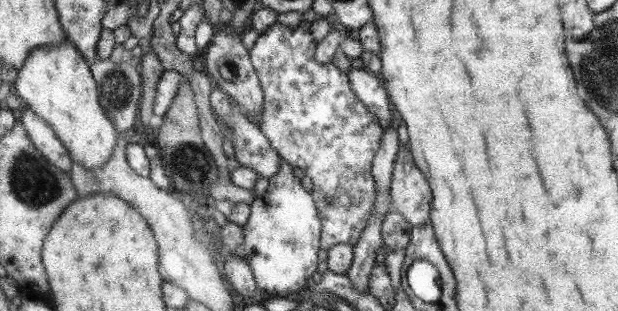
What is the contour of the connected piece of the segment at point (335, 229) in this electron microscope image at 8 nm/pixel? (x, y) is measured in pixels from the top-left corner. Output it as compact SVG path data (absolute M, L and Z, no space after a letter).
M301 21L297 29L291 29L278 22L258 35L250 50L250 60L257 69L265 99L259 119L249 113L246 115L251 122L262 128L263 134L285 163L289 163L292 169L304 170L305 176L311 179L314 184L311 194L314 195L314 202L322 218L322 247L328 250L337 243L354 246L373 215L377 190L372 166L375 154L383 142L384 129L374 114L358 99L357 93L351 88L347 73L341 72L333 62L317 62L317 46L310 25Z

